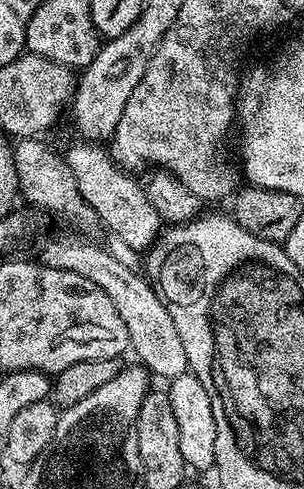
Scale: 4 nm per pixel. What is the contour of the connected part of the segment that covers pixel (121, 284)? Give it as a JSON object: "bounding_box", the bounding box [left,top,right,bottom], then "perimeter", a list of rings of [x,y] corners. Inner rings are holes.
{"bounding_box":[39,234,189,380],"perimeter":[[[61,234],[55,238],[49,238],[41,246],[39,261],[43,266],[59,268],[63,272],[75,272],[91,284],[103,288],[107,296],[115,304],[119,311],[119,317],[127,328],[127,336],[132,353],[137,353],[136,361],[149,371],[150,375],[157,374],[164,380],[178,378],[180,374],[189,370],[187,352],[183,348],[183,340],[179,337],[179,331],[175,329],[175,320],[171,320],[171,312],[167,312],[165,301],[157,291],[153,289],[152,282],[144,273],[126,268],[120,260],[115,260],[111,252],[104,245],[88,242],[85,238],[79,238],[73,234]]]}

